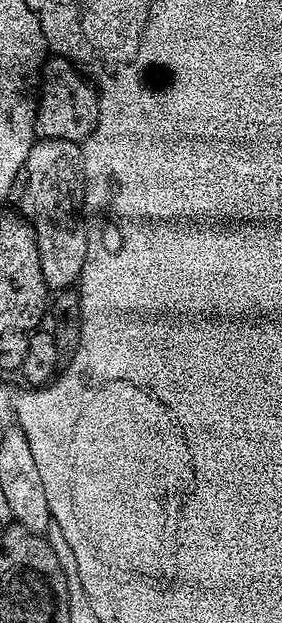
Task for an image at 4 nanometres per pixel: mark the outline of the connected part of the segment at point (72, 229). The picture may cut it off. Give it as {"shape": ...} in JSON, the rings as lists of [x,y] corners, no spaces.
{"shape":[[[42,138],[30,147],[24,169],[28,174],[28,188],[20,213],[34,229],[40,252],[40,272],[44,272],[44,280],[51,291],[73,287],[88,252],[86,227],[80,217],[86,188],[81,145],[59,138]]]}

